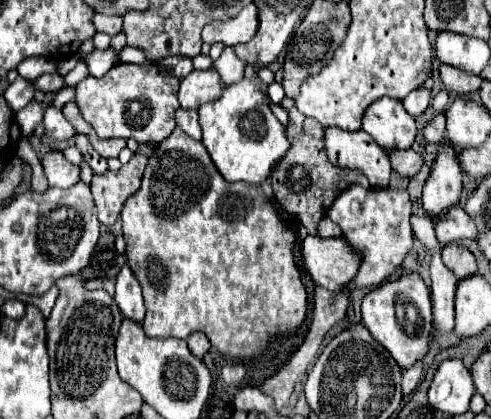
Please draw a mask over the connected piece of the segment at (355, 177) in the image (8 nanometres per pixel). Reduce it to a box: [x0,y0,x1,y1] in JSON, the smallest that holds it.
[271,108,369,236]

